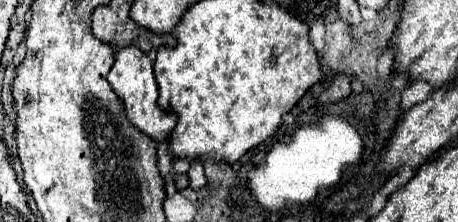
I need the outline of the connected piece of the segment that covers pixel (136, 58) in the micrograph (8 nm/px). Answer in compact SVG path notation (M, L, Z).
M125 46L125 48L119 48L115 52L115 64L107 76L109 84L113 86L115 94L119 94L123 106L125 106L125 112L129 116L129 120L141 130L145 132L147 136L155 138L155 140L167 140L169 132L175 128L175 122L177 118L163 112L159 106L157 106L157 96L159 96L159 86L157 86L157 80L153 76L153 62L151 58L141 52L137 46Z

